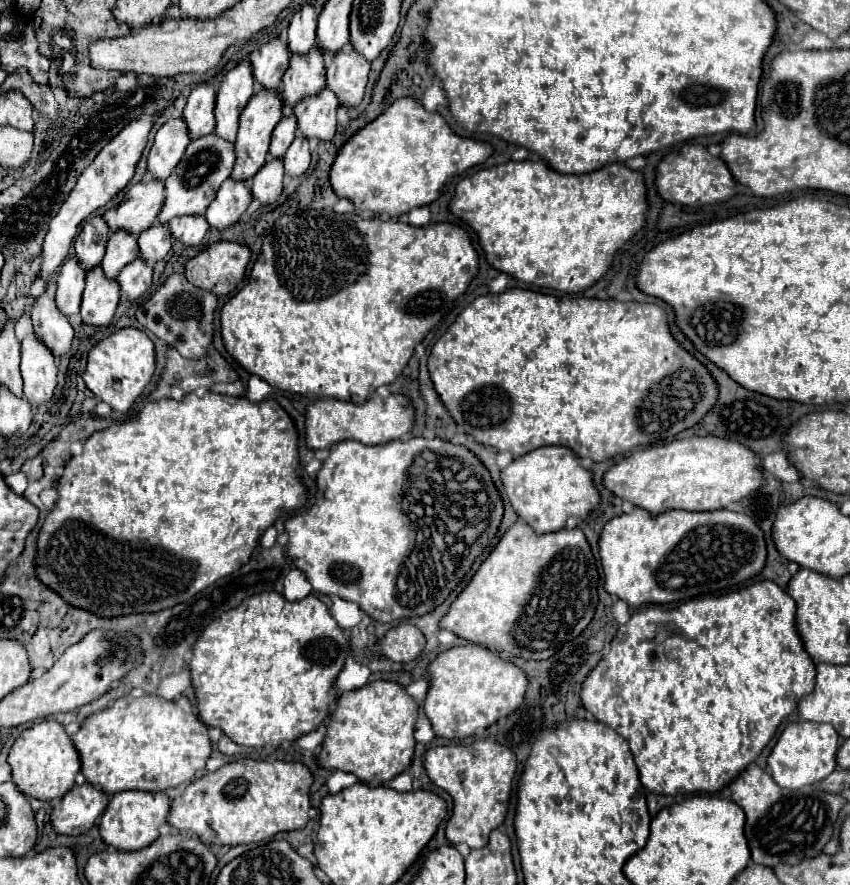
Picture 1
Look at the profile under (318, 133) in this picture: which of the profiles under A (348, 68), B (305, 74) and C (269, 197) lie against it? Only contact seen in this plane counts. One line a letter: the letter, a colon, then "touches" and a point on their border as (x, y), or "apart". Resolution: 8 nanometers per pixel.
A: touches (333, 95)
B: touches (310, 96)
C: apart

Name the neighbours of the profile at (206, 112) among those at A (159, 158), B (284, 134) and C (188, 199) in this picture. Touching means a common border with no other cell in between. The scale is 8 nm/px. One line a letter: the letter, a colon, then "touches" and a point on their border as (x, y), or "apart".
A: touches (186, 127)
B: apart
C: touches (202, 136)

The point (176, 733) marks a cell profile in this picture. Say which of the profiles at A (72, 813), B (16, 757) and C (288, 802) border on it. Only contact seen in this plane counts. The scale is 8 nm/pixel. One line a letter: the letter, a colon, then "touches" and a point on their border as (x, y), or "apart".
A: touches (93, 784)
B: touches (78, 752)
C: touches (193, 778)

